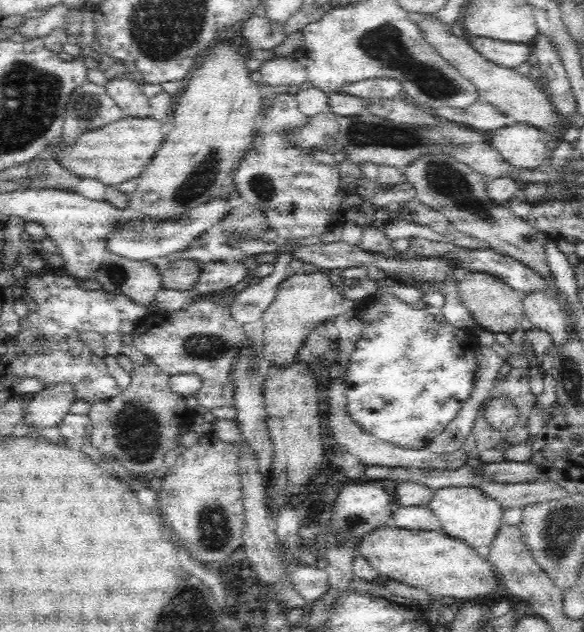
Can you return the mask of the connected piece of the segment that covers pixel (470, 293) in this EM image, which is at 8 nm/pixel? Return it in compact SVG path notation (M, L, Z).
M470 271L464 276L464 280L457 284L457 291L459 299L468 309L477 328L484 328L494 334L501 332L510 334L518 329L520 322L525 319L522 302L523 293L512 289L511 286L494 275L480 271Z

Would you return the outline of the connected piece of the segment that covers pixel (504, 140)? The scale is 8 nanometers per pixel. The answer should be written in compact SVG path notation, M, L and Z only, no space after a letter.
M512 123L510 126L506 126L497 129L493 132L494 138L489 139L492 142L492 146L497 148L500 155L504 158L508 165L513 169L518 170L534 170L538 166L542 166L547 162L547 145L545 137L547 134L538 128L529 126L528 124Z

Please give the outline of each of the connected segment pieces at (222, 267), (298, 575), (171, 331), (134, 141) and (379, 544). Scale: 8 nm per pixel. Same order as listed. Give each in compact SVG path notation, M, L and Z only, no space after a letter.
M242 260L203 263L200 268L200 276L198 276L193 290L200 292L202 295L222 291L244 280L248 271Z
M295 566L292 570L292 585L307 603L314 603L328 592L327 572L316 566Z
M204 297L204 299L200 299L200 301L194 301L190 303L187 308L181 308L179 310L174 310L173 312L167 312L163 310L158 310L158 312L154 313L149 311L147 316L142 318L137 324L136 328L132 332L133 336L133 345L145 354L149 360L160 369L164 373L168 373L171 377L180 375L180 374L195 374L201 380L201 387L195 392L196 398L199 404L199 407L204 407L206 411L212 410L212 408L222 408L222 406L234 406L234 381L230 379L232 376L233 367L237 364L238 358L240 358L240 350L242 350L242 346L246 344L246 338L248 337L247 332L244 330L244 326L240 322L236 322L232 315L230 314L228 305L222 305L220 303L215 303L214 301L209 301Z
M123 117L99 130L80 134L70 146L58 145L57 160L62 167L84 178L98 179L107 187L116 187L122 182L137 179L160 151L165 135L162 122L150 117Z
M389 525L372 530L359 543L360 555L368 560L378 575L413 588L422 588L433 598L446 596L457 601L472 601L485 597L496 599L499 596L500 580L491 563L478 555L468 543L440 530L404 530Z

